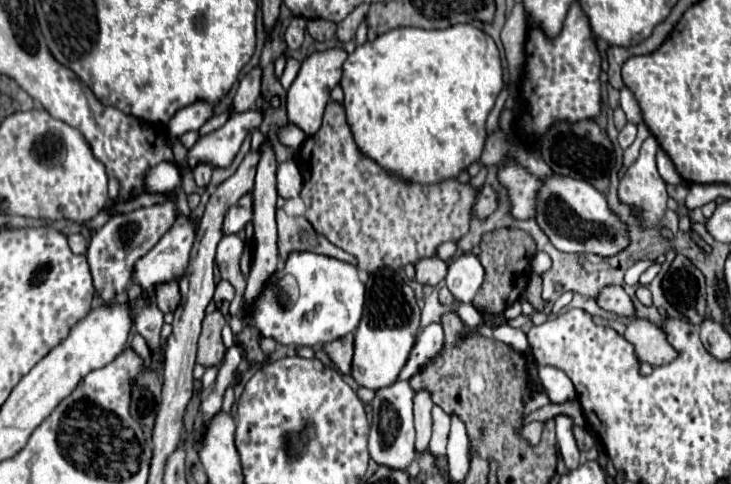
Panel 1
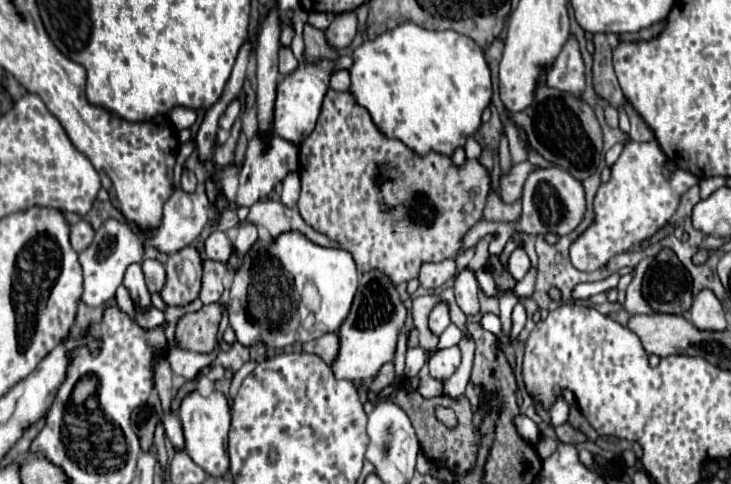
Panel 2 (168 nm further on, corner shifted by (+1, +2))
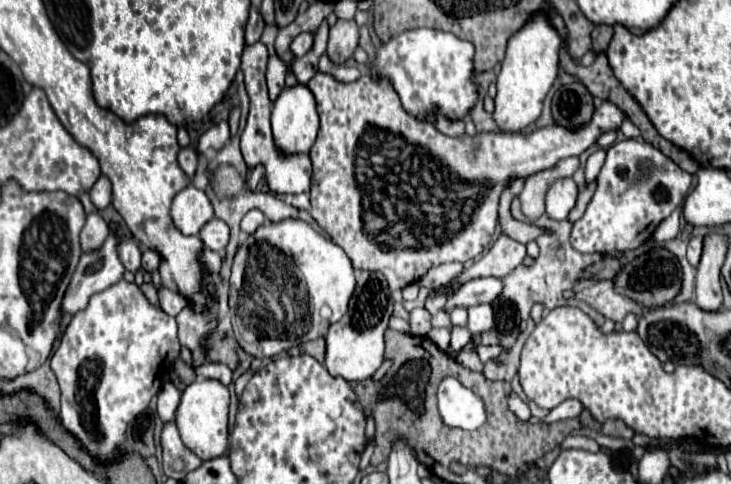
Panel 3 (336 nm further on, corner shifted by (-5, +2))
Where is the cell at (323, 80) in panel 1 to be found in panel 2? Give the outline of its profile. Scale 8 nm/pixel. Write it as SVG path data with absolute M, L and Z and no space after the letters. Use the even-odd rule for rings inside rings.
M342 55L338 61L322 61L318 65L310 65L310 63L300 59L298 69L294 73L286 75L276 87L272 131L298 147L314 131L318 113L320 113L320 107L322 107L322 99L328 91L330 73L336 71L336 69L348 69L348 67L352 67L352 57L350 55Z

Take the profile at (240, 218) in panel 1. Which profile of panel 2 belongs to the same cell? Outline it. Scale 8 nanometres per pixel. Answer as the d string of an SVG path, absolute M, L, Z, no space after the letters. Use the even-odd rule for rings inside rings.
M272 131L268 133L268 137L262 137L260 133L256 133L248 141L244 163L242 163L240 173L238 173L240 189L236 195L236 203L250 207L252 203L256 203L264 195L268 195L278 183L282 183L282 179L292 171L298 171L298 147L288 143L280 135L274 135Z

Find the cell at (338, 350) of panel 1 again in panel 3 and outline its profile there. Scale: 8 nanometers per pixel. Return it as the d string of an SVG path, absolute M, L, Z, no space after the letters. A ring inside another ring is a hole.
M314 339L314 341L308 341L300 347L300 353L308 353L312 357L316 357L320 363L324 361L324 355L326 355L326 339Z

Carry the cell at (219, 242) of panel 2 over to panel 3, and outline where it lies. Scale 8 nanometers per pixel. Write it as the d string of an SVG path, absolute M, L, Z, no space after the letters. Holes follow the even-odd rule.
M214 217L202 227L198 237L202 239L204 247L208 247L212 251L218 251L218 253L224 253L224 249L228 245L228 239L230 239L230 229L226 227L226 223L222 223L220 219Z

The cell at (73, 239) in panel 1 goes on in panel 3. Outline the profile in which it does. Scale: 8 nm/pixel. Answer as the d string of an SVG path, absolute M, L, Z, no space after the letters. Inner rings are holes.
M90 213L86 217L86 225L80 233L80 243L82 243L82 251L94 251L98 247L102 247L104 239L110 235L110 229L106 225L106 221L98 215L98 213Z

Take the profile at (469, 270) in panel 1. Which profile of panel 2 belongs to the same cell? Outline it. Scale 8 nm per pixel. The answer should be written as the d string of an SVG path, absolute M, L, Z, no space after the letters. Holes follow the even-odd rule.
M464 269L464 271L458 273L456 285L454 285L454 293L456 293L456 303L460 305L460 309L466 315L478 315L480 313L478 281L474 277L474 271Z

